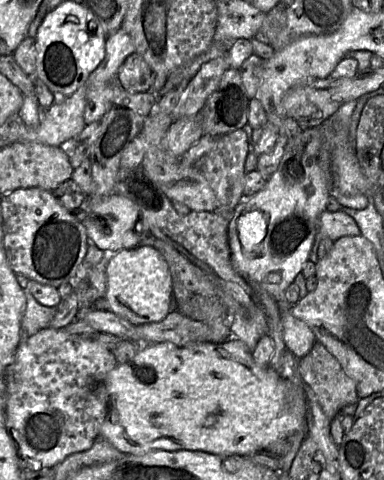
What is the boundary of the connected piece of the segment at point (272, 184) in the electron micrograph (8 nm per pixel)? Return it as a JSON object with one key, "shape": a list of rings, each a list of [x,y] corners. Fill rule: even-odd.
{"shape":[[[328,152],[328,159],[327,159],[327,162],[326,162],[324,167],[319,167],[317,164],[309,164],[309,159],[308,159],[308,164],[305,164],[304,161],[301,158],[296,158],[296,156],[291,156],[290,159],[288,159],[286,162],[280,163],[278,169],[268,178],[266,185],[264,186],[264,188],[261,191],[259,191],[258,193],[256,193],[255,195],[253,195],[251,197],[244,198],[237,205],[237,207],[234,210],[233,216],[230,219],[230,221],[228,223],[228,226],[227,226],[228,245],[229,245],[230,254],[231,254],[231,262],[232,262],[232,265],[233,265],[234,269],[237,271],[238,274],[240,274],[249,283],[249,285],[251,286],[252,289],[253,288],[263,288],[264,290],[266,290],[276,300],[276,302],[277,302],[277,304],[279,306],[279,309],[281,311],[280,318],[281,318],[281,324],[282,324],[282,328],[283,328],[283,339],[284,339],[284,342],[285,342],[285,346],[286,346],[287,350],[289,350],[292,354],[294,354],[298,359],[304,357],[305,355],[307,355],[310,352],[310,350],[312,349],[312,347],[315,344],[315,342],[317,341],[317,339],[316,339],[314,333],[312,332],[312,330],[310,329],[310,327],[305,322],[303,322],[302,320],[294,317],[290,313],[290,308],[292,306],[286,301],[285,292],[286,292],[286,289],[288,288],[288,286],[292,282],[294,282],[296,276],[301,274],[301,271],[302,271],[302,268],[303,268],[304,264],[309,260],[309,256],[310,256],[310,253],[311,253],[311,250],[312,250],[312,247],[313,247],[315,236],[316,236],[316,234],[317,234],[317,232],[319,230],[319,226],[320,226],[320,215],[324,211],[327,211],[327,209],[326,209],[327,204],[328,204],[328,201],[331,198],[331,196],[333,196],[333,188],[332,188],[332,183],[331,183],[331,153]]]}

